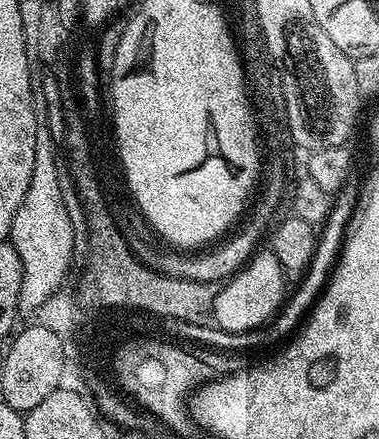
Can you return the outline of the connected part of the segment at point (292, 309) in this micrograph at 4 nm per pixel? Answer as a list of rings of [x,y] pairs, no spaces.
[[[351,177],[346,180],[341,190],[334,193],[330,212],[324,220],[316,239],[314,258],[311,260],[307,273],[296,285],[297,290],[293,296],[290,295],[280,307],[275,319],[272,319],[263,328],[251,332],[227,332],[221,331],[218,326],[209,324],[194,325],[191,330],[194,338],[203,344],[209,344],[223,350],[245,350],[251,347],[269,346],[285,337],[291,330],[293,332],[304,321],[311,308],[314,307],[314,303],[322,293],[334,264],[338,261],[346,237],[347,227],[351,223],[352,214],[358,208],[359,189],[358,181]]]

